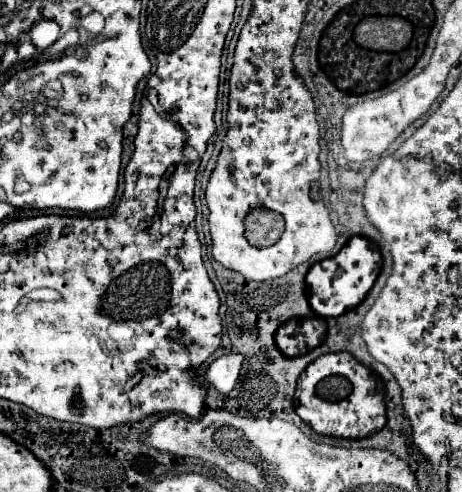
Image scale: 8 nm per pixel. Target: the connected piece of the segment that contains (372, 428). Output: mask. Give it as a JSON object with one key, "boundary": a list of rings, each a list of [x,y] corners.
{"boundary":[[[348,351],[326,353],[312,361],[300,375],[294,397],[298,401],[296,413],[322,435],[362,439],[386,425],[384,383]]]}

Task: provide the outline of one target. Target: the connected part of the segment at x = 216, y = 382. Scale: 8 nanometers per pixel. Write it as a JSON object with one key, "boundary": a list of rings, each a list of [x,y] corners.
{"boundary":[[[230,353],[230,355],[218,357],[216,361],[210,363],[204,383],[226,395],[236,385],[236,379],[242,369],[242,361],[244,361],[244,355],[240,355],[240,353]]]}

